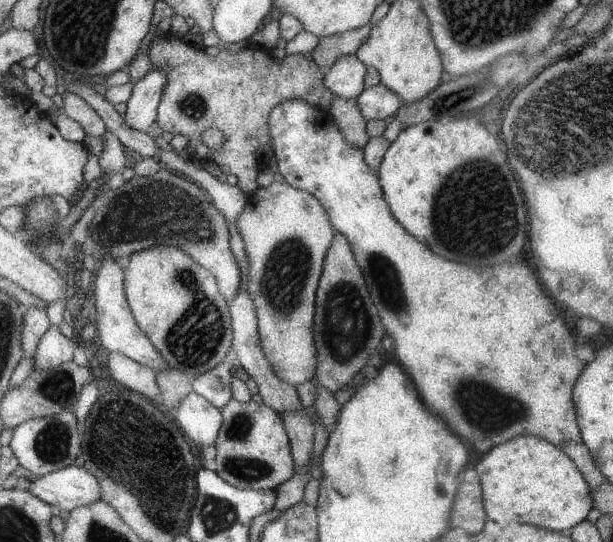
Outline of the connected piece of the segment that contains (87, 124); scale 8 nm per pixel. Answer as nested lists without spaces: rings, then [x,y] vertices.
[[[64,92],[62,98],[62,113],[79,124],[85,136],[102,136],[105,131],[105,124],[100,116],[86,104],[79,96]]]

